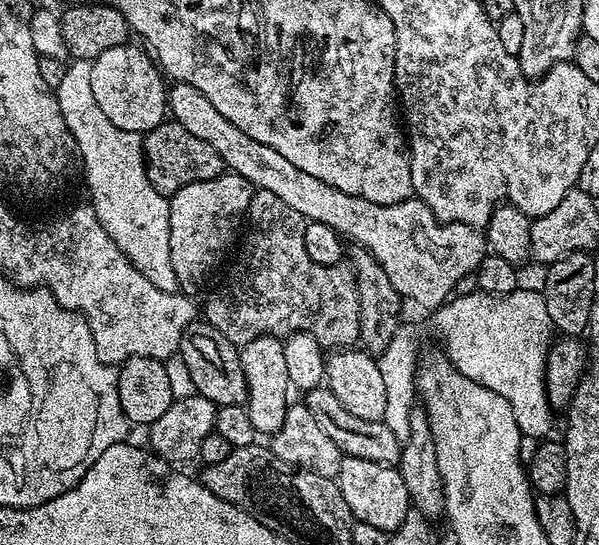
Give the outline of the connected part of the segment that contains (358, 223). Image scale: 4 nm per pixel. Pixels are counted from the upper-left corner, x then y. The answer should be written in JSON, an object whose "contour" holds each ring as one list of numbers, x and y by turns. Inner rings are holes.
{"contour":[[182,81,176,82,167,93,167,109,172,120,178,121,183,131,191,131,195,139,215,147,223,159,226,170,238,173,254,190,271,191,279,195,287,207,299,211,306,222,318,221,327,223,342,238,354,237,356,244,368,251,387,271,391,287,406,302,414,301,428,311,435,311,449,300,456,290,459,279,468,273,476,273,479,263,487,255,487,242,484,232,472,229,463,223,441,221,429,208,416,199,384,205,371,203,362,197,352,197,327,183,307,175,295,163,283,159,279,151,251,139,247,131,239,131,235,123,223,119,215,111,211,99,203,91,195,91],[174,88,174,89,173,89]]}

